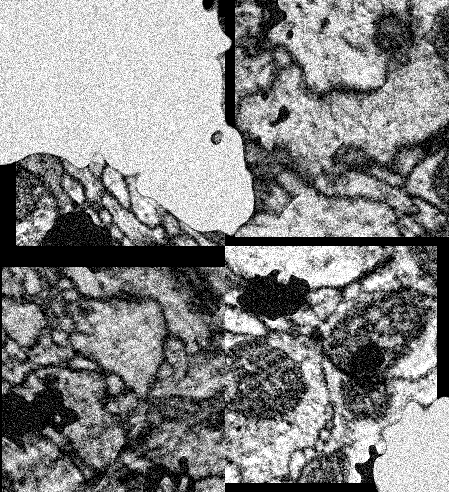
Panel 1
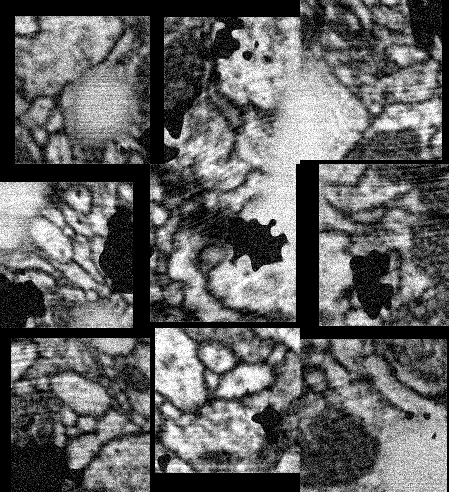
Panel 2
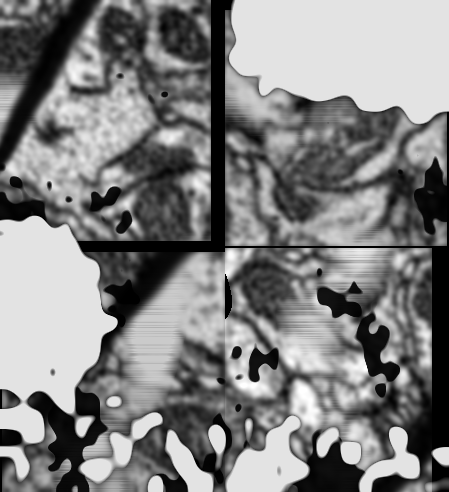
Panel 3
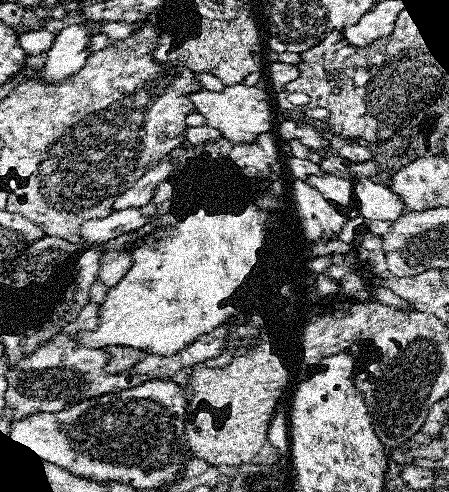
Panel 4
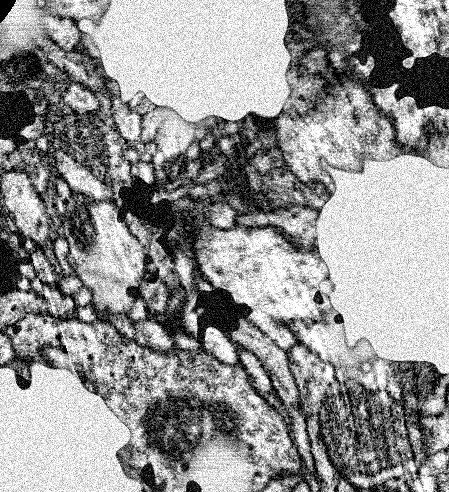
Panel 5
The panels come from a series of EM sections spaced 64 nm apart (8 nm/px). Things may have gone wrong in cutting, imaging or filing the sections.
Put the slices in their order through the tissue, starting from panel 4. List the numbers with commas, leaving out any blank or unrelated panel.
4, 1, 3, 2, 5

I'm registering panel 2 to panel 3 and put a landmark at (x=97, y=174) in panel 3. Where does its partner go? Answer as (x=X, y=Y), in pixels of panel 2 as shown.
(x=360, y=183)

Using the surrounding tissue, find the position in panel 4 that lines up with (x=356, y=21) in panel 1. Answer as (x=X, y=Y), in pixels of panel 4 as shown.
(x=306, y=453)

